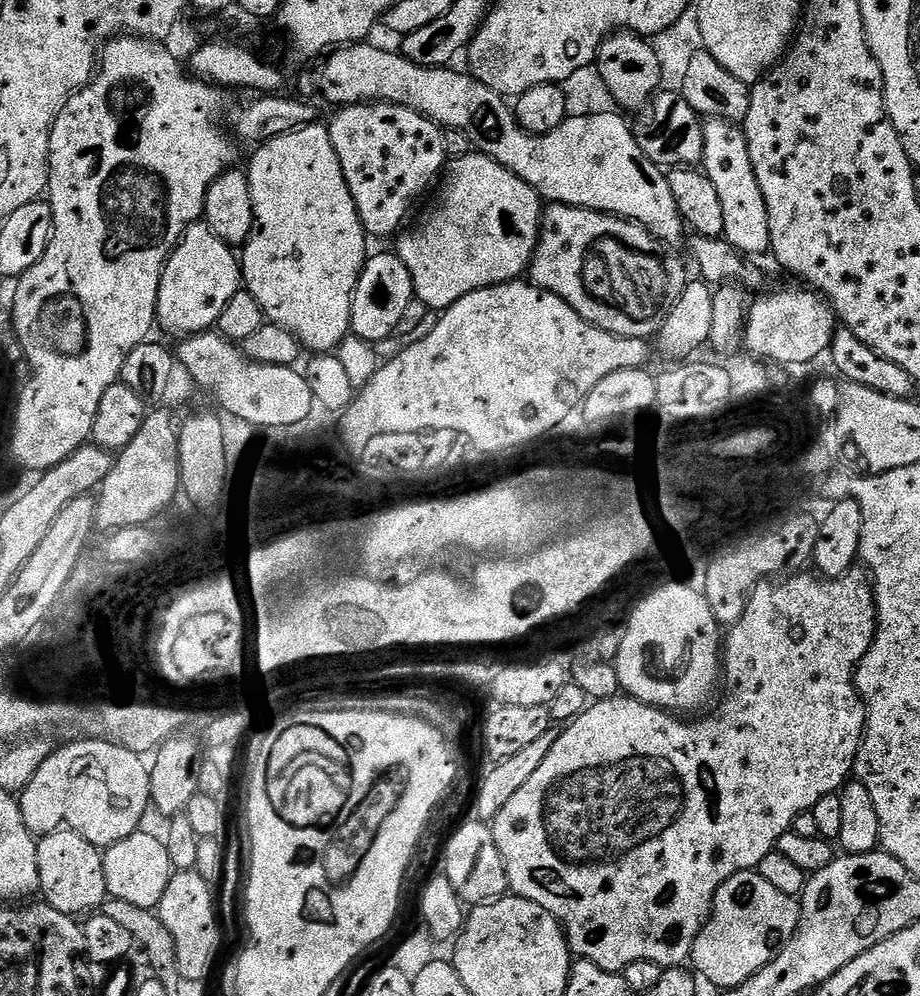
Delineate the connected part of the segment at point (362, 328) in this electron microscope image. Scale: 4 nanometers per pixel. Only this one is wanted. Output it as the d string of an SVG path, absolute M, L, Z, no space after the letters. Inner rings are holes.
M391 251L369 255L352 295L351 335L369 342L379 342L391 337L404 322L406 306L414 298L410 270L400 257ZM389 252L389 253L388 253Z

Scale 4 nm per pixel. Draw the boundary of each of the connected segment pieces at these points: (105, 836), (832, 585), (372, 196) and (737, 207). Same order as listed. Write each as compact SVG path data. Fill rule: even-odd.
M80 739L57 747L42 762L42 766L30 778L30 782L19 793L20 813L32 835L39 838L68 828L71 832L82 834L98 849L106 850L114 842L122 842L141 827L144 811L149 811L152 791L150 790L150 768L138 753L124 749L122 745L112 744L105 739Z
M853 570L846 573L845 576L835 578L821 578L816 574L811 574L812 576L792 574L779 582L759 584L752 591L752 597L748 599L748 605L742 614L742 618L738 618L738 622L727 629L726 639L722 644L722 694L724 690L724 697L721 698L716 712L702 717L701 720L692 720L687 724L684 721L687 719L654 705L643 704L642 701L638 701L635 697L627 694L617 694L611 696L608 700L589 703L588 709L577 720L571 721L557 735L554 746L550 746L550 754L546 754L542 766L538 766L538 770L534 770L534 775L526 781L526 786L522 786L522 790L518 790L518 794L514 794L514 798L510 798L510 802L506 802L506 806L502 806L502 810L496 815L496 819L491 821L490 827L494 834L494 842L498 846L506 866L509 889L515 895L526 898L530 902L538 902L538 906L542 906L551 916L555 916L567 935L569 949L579 959L594 962L594 966L602 966L607 972L619 973L623 973L624 967L630 962L638 962L639 960L649 960L659 964L663 969L683 965L691 957L694 938L698 938L698 934L704 929L704 923L708 920L708 915L712 913L714 898L726 881L739 872L750 872L759 869L762 858L766 858L766 854L776 851L778 838L782 838L782 834L786 834L791 829L794 818L798 818L798 814L810 812L818 802L818 798L835 796L843 789L845 784L849 783L856 766L856 755L860 749L860 742L864 738L864 724L868 721L868 711L864 708L864 701L860 699L860 692L856 688L856 667L862 662L866 650L870 650L872 639L876 637L876 594L872 590L871 579L863 571L860 571L861 573L859 571Z
M346 104L333 112L336 113L326 127L365 233L372 238L395 237L405 227L404 219L416 199L441 179L449 163L444 129L430 118L397 104Z
M704 120L704 159L702 170L714 182L718 199L722 201L723 239L730 242L742 254L769 251L770 222L767 216L766 198L755 177L754 163L750 162L750 148L739 124L725 120Z

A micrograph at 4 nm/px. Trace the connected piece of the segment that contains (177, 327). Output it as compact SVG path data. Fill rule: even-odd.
M207 223L191 224L179 246L168 257L162 274L156 303L156 323L175 338L187 338L197 332L216 328L226 302L242 288L242 264L233 245L222 242L209 230Z

